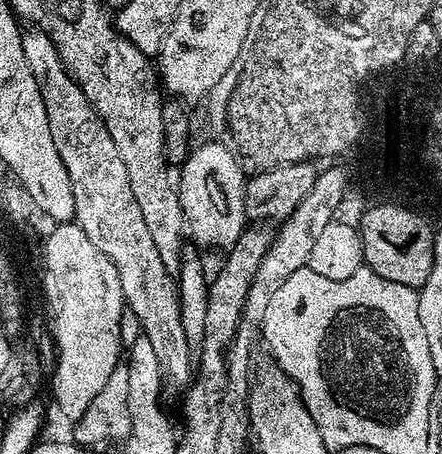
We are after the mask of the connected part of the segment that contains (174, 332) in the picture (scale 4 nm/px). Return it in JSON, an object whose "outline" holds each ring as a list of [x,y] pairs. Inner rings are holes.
{"outline":[[[38,28],[28,29],[23,35],[23,47],[25,60],[29,60],[29,68],[45,104],[53,148],[57,148],[65,172],[69,172],[75,209],[73,221],[101,252],[105,252],[105,256],[109,256],[113,268],[117,268],[117,280],[121,282],[126,309],[137,316],[142,337],[153,344],[162,381],[182,391],[190,386],[193,377],[193,351],[181,324],[176,285],[161,264],[157,248],[153,248],[153,238],[145,228],[145,220],[141,220],[141,210],[133,200],[125,176],[125,164],[121,164],[117,148],[99,119],[99,113],[88,104],[81,88],[63,67],[51,37]]]}

